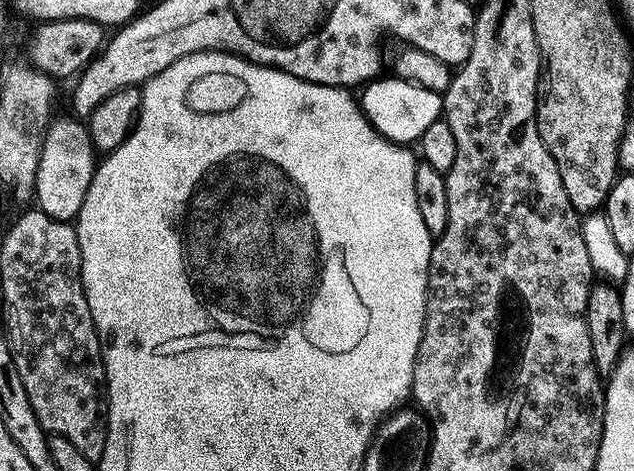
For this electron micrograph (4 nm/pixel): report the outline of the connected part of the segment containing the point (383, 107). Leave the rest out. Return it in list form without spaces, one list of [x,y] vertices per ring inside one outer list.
[[[383,77],[374,83],[366,84],[362,92],[364,95],[361,95],[363,113],[367,120],[375,126],[375,130],[380,135],[384,135],[390,143],[418,144],[425,129],[429,129],[429,125],[443,119],[443,96],[440,92],[421,89],[398,77],[387,78]]]

